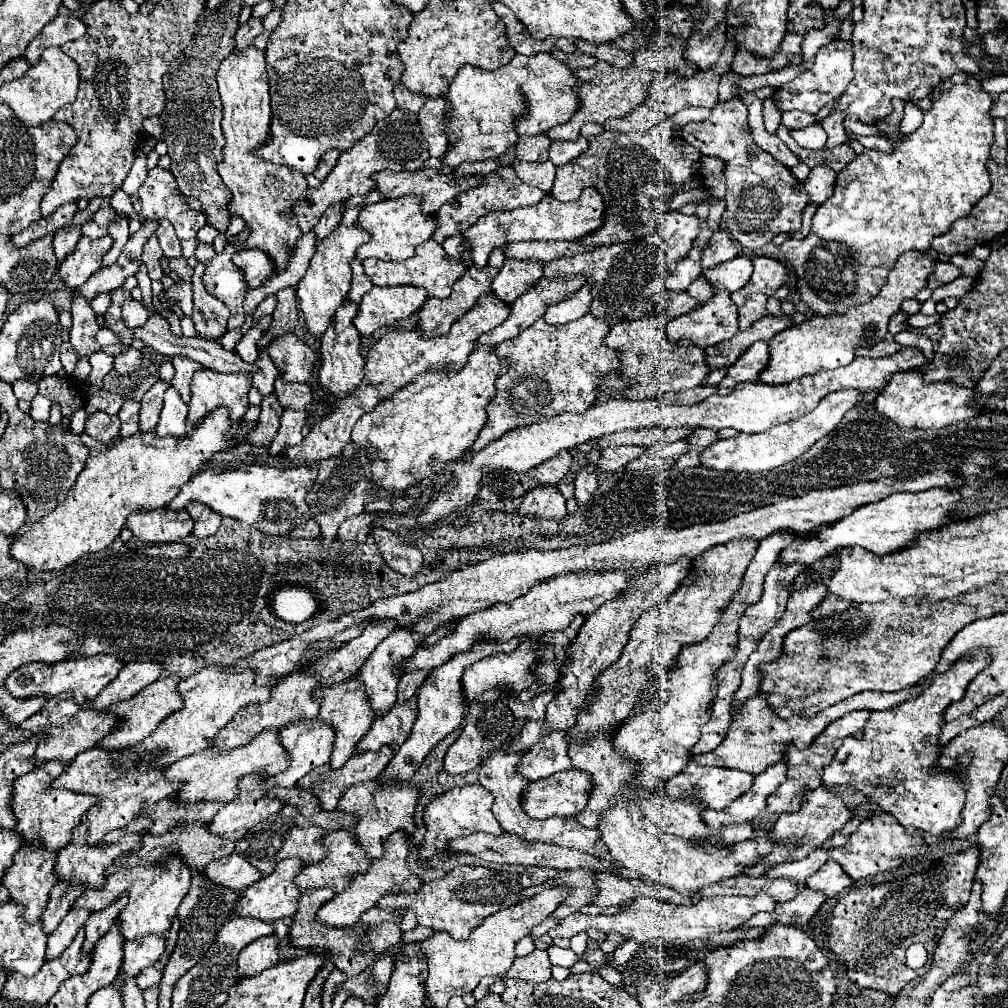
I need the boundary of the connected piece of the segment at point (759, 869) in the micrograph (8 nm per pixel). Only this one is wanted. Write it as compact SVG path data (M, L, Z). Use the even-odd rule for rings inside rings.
M818 786L816 790L808 790L804 794L804 800L802 800L802 808L796 812L796 814L780 814L780 818L776 820L774 828L768 832L768 836L772 840L784 840L784 838L790 838L790 840L798 840L800 844L792 850L788 848L782 848L782 846L774 846L772 854L768 854L762 864L756 864L754 868L746 870L746 874L750 876L762 876L766 874L766 870L774 864L782 864L782 862L794 862L794 860L802 860L806 854L810 854L812 850L816 850L816 846L820 846L824 840L828 840L836 830L840 830L850 818L854 816L854 812L850 810L850 806L840 798L838 792L832 792L828 786Z

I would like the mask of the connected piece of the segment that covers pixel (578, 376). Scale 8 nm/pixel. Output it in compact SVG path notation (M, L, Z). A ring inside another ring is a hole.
M592 314L576 322L548 324L538 320L526 328L520 336L496 346L496 354L510 362L510 368L500 376L496 386L496 400L488 404L488 422L478 440L468 452L484 448L488 440L496 440L502 432L518 426L532 424L536 420L550 420L562 412L586 412L594 404L594 388L610 370L620 368L620 354L614 348L604 346L604 336L610 326L602 320L594 320Z

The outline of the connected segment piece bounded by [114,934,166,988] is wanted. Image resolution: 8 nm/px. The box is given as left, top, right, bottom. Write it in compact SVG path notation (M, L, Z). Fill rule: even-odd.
M148 934L148 936L126 942L124 944L124 962L122 962L124 974L118 976L114 984L118 988L122 988L130 976L138 976L142 968L156 964L160 954L164 952L164 948L166 948L166 940L162 934Z

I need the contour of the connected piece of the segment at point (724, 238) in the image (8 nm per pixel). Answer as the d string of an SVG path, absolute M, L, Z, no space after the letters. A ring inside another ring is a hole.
M716 230L710 238L710 242L706 244L706 248L702 250L702 266L704 268L712 268L716 264L722 264L722 262L728 262L732 258L738 256L738 246L736 242L730 240L730 236L724 232L724 230Z

